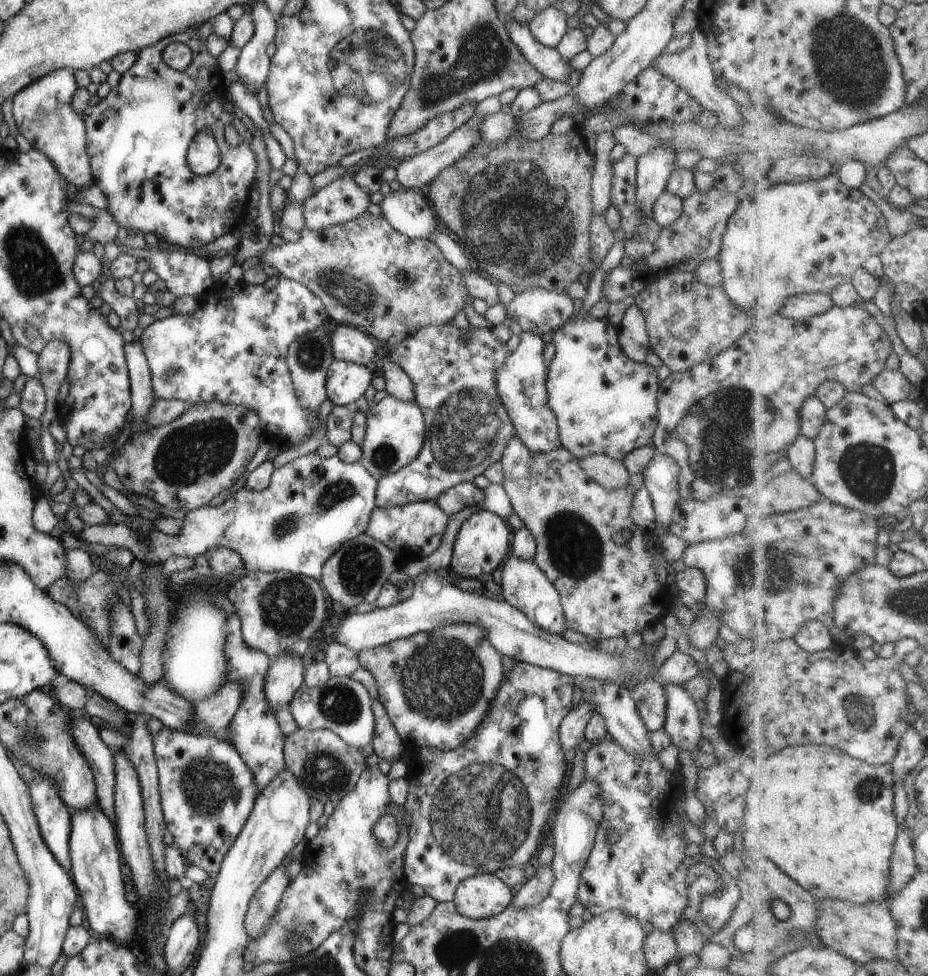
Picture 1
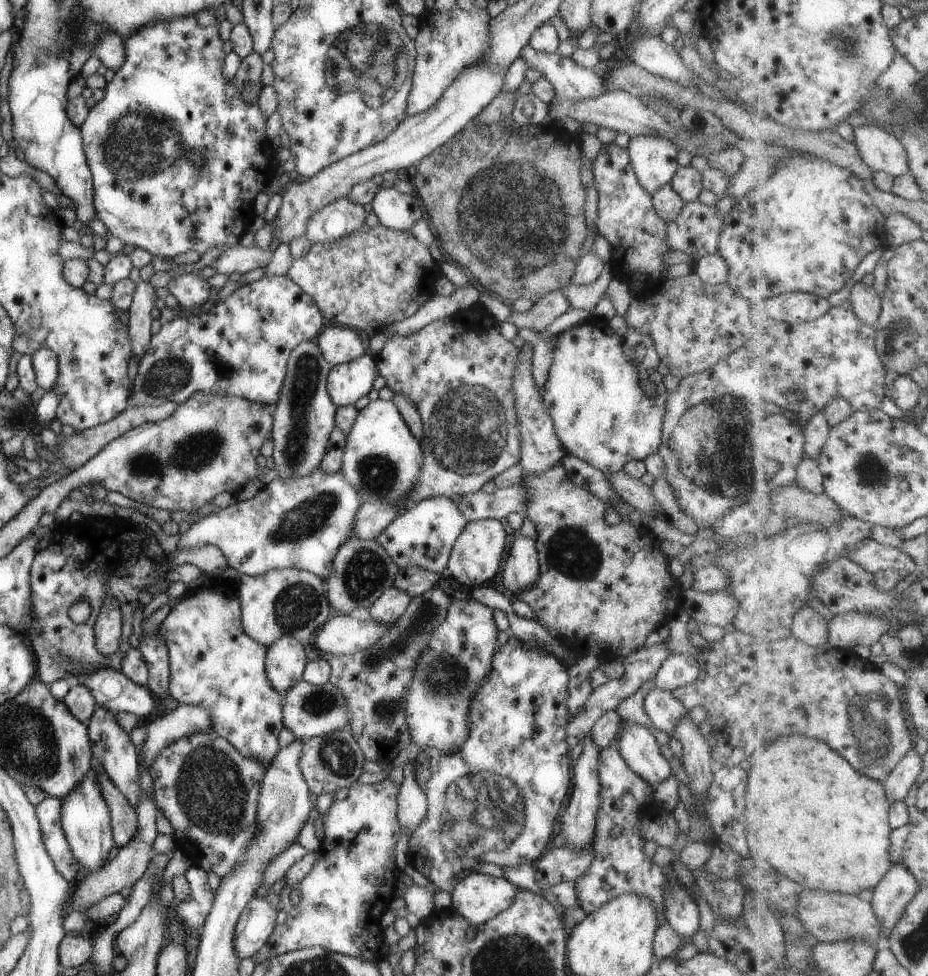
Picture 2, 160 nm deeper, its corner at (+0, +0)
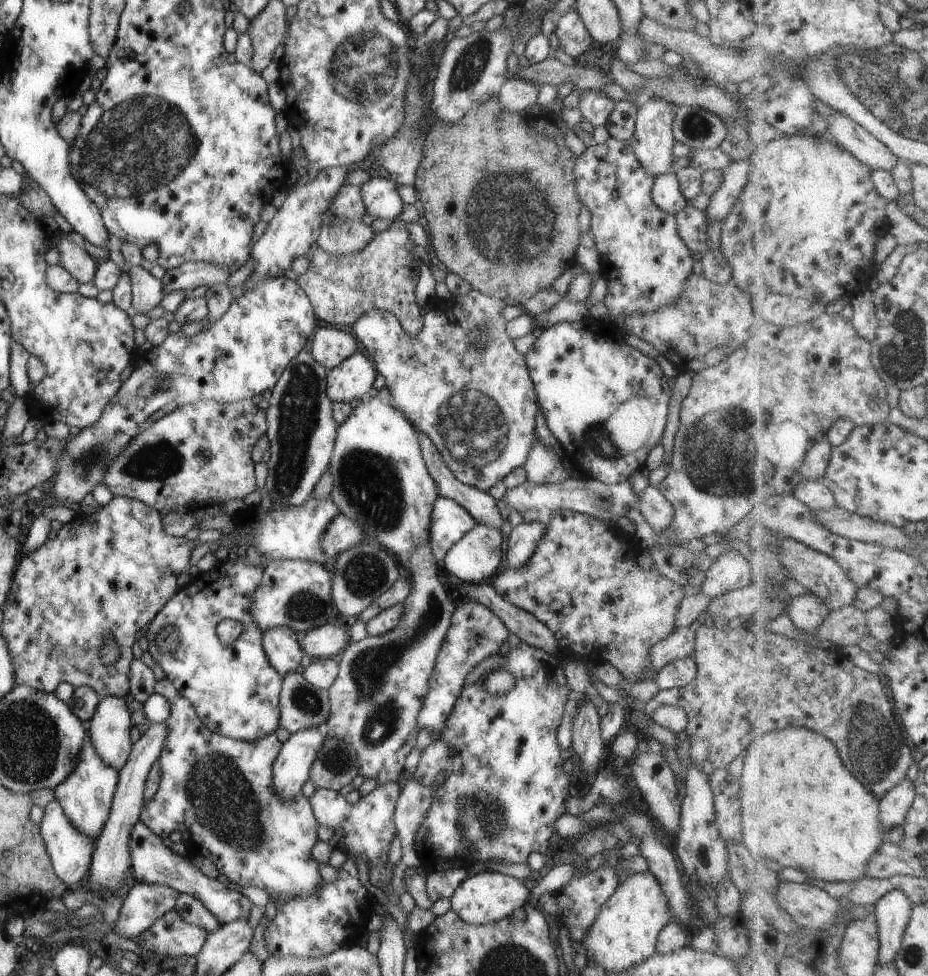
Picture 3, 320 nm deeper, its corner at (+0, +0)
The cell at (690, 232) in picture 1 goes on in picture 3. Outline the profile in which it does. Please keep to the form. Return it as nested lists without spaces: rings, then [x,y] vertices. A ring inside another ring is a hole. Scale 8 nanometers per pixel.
[[[686,204],[674,214],[676,229],[683,244],[692,252],[707,252],[706,214]]]

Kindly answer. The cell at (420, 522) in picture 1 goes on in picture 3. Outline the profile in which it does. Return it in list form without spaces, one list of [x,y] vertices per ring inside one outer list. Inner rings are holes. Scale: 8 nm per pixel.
[[[438,496],[432,504],[430,514],[430,525],[428,528],[428,549],[423,553],[434,556],[436,563],[444,560],[448,548],[456,543],[466,532],[469,532],[476,525],[475,519],[468,512],[459,506],[454,500]]]

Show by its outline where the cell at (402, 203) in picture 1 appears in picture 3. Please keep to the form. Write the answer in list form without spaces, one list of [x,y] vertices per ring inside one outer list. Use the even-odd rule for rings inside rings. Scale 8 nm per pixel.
[[[369,177],[358,186],[367,214],[375,219],[395,220],[405,206],[398,193],[397,184],[390,178]]]

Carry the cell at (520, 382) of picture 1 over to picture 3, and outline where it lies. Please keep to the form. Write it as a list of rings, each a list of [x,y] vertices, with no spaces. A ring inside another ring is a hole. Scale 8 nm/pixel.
[[[537,438],[530,446],[527,460],[522,467],[526,480],[536,485],[550,485],[560,483],[567,478],[574,478],[563,469],[562,461],[551,450],[547,450],[542,444],[539,444]]]

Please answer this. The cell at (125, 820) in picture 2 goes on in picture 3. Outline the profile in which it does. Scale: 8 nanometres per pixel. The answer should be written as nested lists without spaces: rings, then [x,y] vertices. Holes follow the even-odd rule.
[[[137,820],[132,826],[129,833],[128,849],[130,854],[130,870],[135,880],[141,883],[153,883],[156,885],[165,885],[166,887],[175,889],[178,893],[185,893],[193,898],[196,898],[219,922],[221,925],[233,922],[234,920],[243,921],[249,916],[249,909],[252,904],[247,897],[241,895],[237,891],[228,889],[224,884],[201,874],[201,871],[192,865],[191,859],[175,854],[170,849],[166,848],[153,831],[150,831],[141,821]]]

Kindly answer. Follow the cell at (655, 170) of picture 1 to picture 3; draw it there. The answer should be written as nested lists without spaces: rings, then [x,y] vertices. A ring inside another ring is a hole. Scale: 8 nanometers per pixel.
[[[658,96],[645,97],[638,105],[636,112],[634,132],[628,140],[631,150],[635,153],[638,163],[642,168],[648,170],[653,178],[663,173],[671,172],[671,162],[674,156],[671,154],[674,138],[672,135],[672,118],[676,106]]]

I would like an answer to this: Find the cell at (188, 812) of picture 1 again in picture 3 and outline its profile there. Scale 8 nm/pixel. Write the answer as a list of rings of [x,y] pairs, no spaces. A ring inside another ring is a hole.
[[[164,677],[161,678],[161,680],[155,681],[153,690],[153,693],[160,694],[169,703],[170,713],[166,720],[168,733],[166,734],[163,748],[157,760],[160,766],[160,779],[157,790],[148,801],[142,804],[138,820],[162,839],[168,837],[169,833],[173,832],[173,830],[177,830],[177,832],[181,834],[181,842],[187,846],[190,859],[196,855],[203,856],[203,858],[207,858],[207,860],[213,863],[213,866],[218,870],[218,874],[224,874],[230,882],[238,884],[241,887],[254,886],[255,888],[265,890],[268,894],[268,900],[271,900],[275,906],[277,906],[277,903],[284,903],[295,897],[306,897],[313,893],[314,890],[317,890],[322,879],[317,871],[319,863],[311,857],[310,852],[315,842],[318,841],[315,830],[317,830],[319,824],[313,816],[308,798],[302,795],[301,792],[299,792],[295,800],[280,799],[272,787],[272,764],[281,746],[281,743],[279,743],[279,740],[275,737],[275,731],[268,732],[265,736],[254,741],[242,741],[222,737],[221,735],[211,732],[208,728],[205,728],[205,725],[197,718],[191,703],[177,692],[177,689],[169,682],[169,679]]]

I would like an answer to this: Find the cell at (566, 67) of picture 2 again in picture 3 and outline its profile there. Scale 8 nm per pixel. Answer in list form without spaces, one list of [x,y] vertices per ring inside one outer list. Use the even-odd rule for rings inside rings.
[[[589,89],[579,91],[578,109],[582,118],[594,128],[596,126],[605,126],[607,116],[613,110],[615,102],[607,97],[598,89]]]

